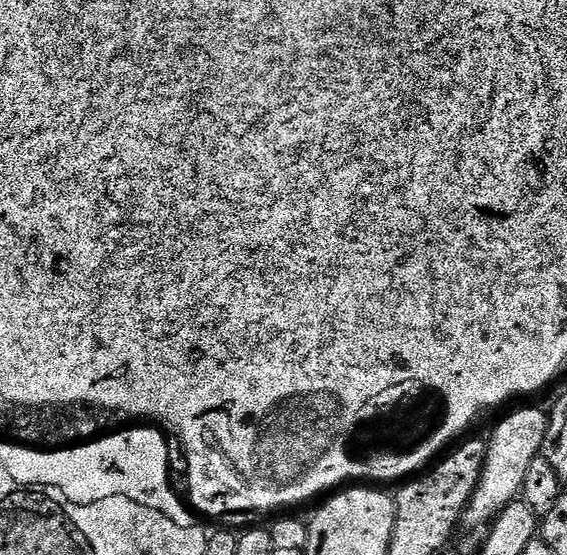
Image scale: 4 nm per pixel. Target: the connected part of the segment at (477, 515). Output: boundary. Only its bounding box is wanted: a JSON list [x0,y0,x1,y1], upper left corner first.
[464,407,549,528]

